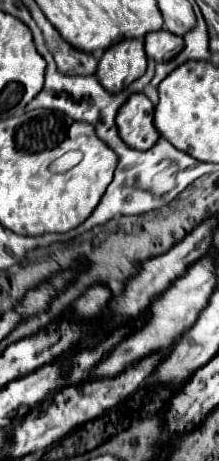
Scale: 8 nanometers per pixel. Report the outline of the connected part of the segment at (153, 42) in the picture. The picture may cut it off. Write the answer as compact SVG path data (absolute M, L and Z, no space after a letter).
M168 30L146 34L144 44L146 44L146 54L156 62L166 62L184 48L184 40L178 38L176 34L170 34Z

